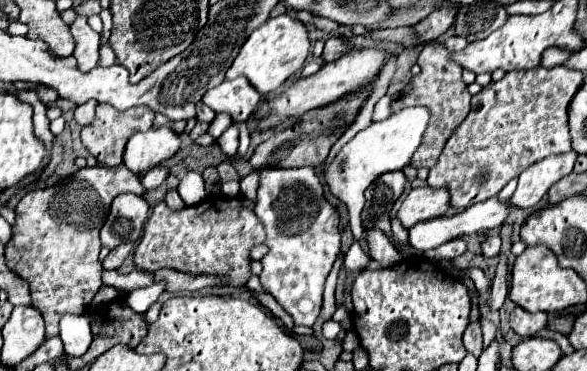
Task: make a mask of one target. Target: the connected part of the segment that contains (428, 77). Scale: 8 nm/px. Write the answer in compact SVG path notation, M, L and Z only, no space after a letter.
M432 41L432 43L426 43L424 49L420 51L420 57L418 57L418 65L420 65L420 73L414 75L402 91L394 93L392 95L392 111L400 111L404 107L414 107L414 105L422 105L430 111L430 123L428 123L428 129L424 133L424 139L422 139L422 145L414 151L412 155L412 161L410 165L414 169L420 169L420 167L432 167L450 133L454 131L454 127L466 119L468 111L470 111L470 93L466 89L466 83L462 81L462 67L452 59L450 59L450 51L438 43L438 41Z

